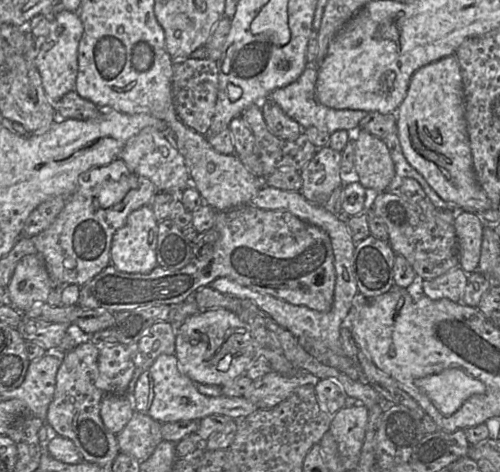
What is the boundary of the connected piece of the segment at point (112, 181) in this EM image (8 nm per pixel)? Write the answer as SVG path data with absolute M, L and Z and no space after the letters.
M121 158L83 173L79 178L76 192L67 199L64 208L53 223L44 231L33 236L34 245L48 269L55 285L85 285L111 264L111 246L115 232L121 228L134 210L150 205L158 192L156 186L147 177L131 172Z

